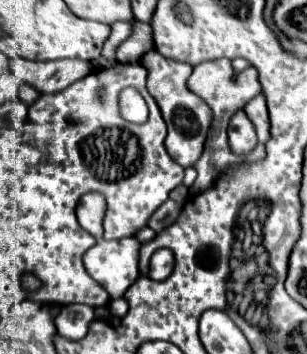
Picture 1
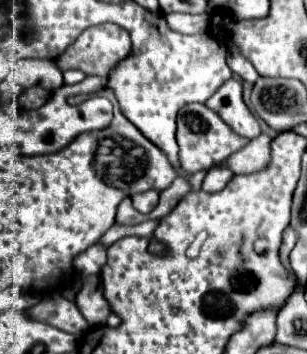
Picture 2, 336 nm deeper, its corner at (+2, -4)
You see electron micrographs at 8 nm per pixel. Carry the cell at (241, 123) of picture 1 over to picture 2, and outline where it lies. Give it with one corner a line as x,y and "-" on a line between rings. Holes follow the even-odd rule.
232,78
222,84
218,92
206,102
206,106
212,108
240,136
252,140
260,134
260,124
256,116
248,110
242,100
242,84
238,80

